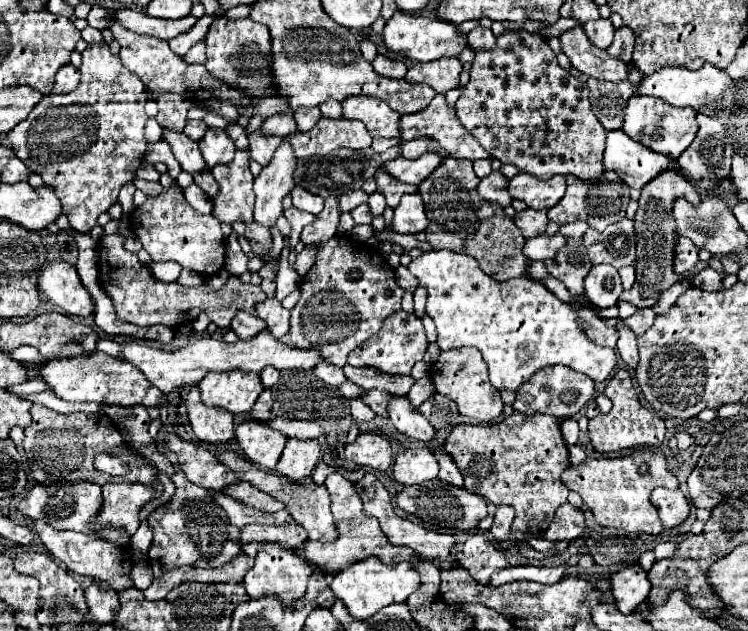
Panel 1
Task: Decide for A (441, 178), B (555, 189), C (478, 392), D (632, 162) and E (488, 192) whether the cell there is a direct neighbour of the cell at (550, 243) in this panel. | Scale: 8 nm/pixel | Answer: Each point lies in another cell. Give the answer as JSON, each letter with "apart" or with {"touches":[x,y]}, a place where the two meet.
{"A":{"touches":[525,254]},"B":"apart","C":"apart","D":"apart","E":"apart"}

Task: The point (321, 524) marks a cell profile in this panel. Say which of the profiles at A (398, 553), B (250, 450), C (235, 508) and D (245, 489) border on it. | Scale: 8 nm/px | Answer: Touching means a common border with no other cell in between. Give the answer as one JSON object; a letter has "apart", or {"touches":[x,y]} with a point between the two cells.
{"A":{"touches":[332,519]},"B":{"touches":[256,464]},"C":{"touches":[289,514]},"D":{"touches":[265,492]}}

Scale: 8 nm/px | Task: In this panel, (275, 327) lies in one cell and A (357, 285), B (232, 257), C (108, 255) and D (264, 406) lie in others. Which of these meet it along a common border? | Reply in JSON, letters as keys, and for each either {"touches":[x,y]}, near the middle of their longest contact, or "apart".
{"A":{"touches":[289,324]},"B":"apart","C":{"touches":[256,303]},"D":"apart"}

